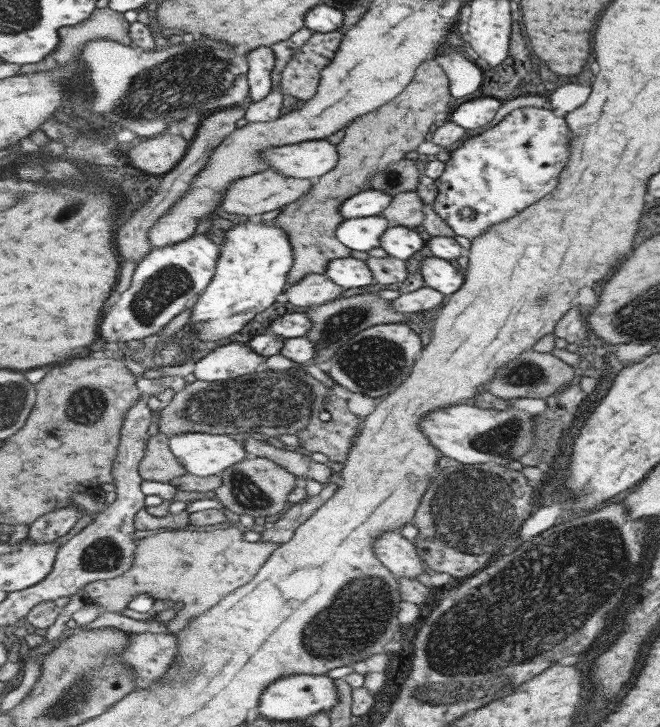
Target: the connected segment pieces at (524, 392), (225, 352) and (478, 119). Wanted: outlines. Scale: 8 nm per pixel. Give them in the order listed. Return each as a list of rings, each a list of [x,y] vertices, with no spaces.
[[[527,351],[516,359],[498,368],[495,380],[484,384],[484,390],[502,399],[510,398],[540,398],[544,399],[551,394],[557,395],[567,385],[575,380],[575,366],[563,362],[552,353]]]
[[[235,342],[215,348],[194,364],[194,375],[201,381],[225,381],[261,370],[265,358],[246,343]]]
[[[497,98],[464,100],[462,104],[454,109],[449,119],[466,130],[481,128],[497,116],[503,101],[503,98],[499,98],[499,100]]]

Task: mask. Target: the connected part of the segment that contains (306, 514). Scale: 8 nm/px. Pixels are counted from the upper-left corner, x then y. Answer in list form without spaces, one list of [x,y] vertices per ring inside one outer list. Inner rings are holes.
[[[327,484],[318,495],[293,505],[280,515],[280,518],[274,523],[272,528],[263,532],[261,542],[283,544],[291,541],[297,529],[328,500],[331,500],[339,488],[340,486],[338,485]]]

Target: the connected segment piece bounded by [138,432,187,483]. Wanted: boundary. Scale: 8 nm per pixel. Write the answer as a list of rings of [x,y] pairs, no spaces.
[[[158,432],[149,439],[145,456],[138,467],[144,480],[169,483],[170,480],[187,473],[177,460],[170,449],[170,437]]]

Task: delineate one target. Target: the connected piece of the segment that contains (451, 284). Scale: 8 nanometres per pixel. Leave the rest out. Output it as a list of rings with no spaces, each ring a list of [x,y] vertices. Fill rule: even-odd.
[[[433,255],[420,264],[421,275],[427,285],[446,295],[452,295],[460,290],[466,281],[465,275],[447,259]]]

